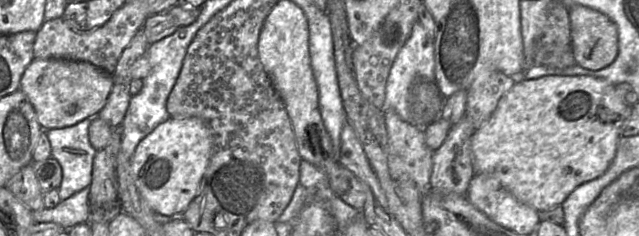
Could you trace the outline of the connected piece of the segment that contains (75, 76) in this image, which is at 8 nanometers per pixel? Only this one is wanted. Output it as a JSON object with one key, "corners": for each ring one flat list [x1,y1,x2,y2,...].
{"corners":[[34,59,26,68,20,90,33,105,44,130,70,127,86,118,94,118,105,106,116,81,91,63,69,59]]}

